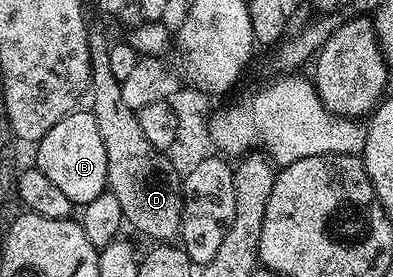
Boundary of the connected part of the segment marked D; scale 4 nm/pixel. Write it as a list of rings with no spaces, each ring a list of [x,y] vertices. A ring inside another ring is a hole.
[[[107,73],[90,76],[91,110],[107,152],[109,190],[118,198],[128,226],[154,242],[172,242],[181,228],[182,180],[168,154],[151,145],[129,105],[124,104],[121,83]]]

